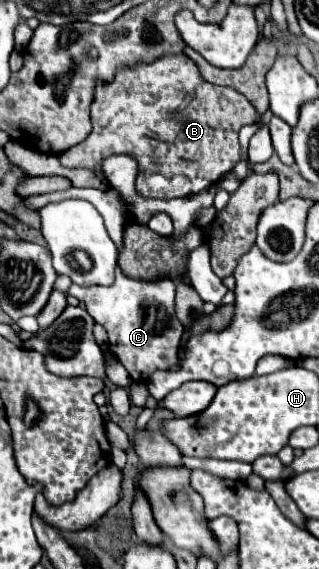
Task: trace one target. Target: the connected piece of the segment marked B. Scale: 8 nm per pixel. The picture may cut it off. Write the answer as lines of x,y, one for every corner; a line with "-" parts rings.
176,53
162,55
152,63
120,67
110,83
98,81
94,101
90,105
90,119
92,133
82,143
58,155
62,165
84,167
100,175
98,165
102,159
118,153
130,153
138,159
140,165
136,181
140,195
152,199
174,199
204,191
232,171
240,159
238,131
248,123
256,123
258,113
242,93
204,81
194,61
184,53

